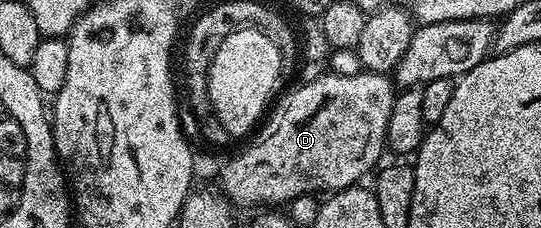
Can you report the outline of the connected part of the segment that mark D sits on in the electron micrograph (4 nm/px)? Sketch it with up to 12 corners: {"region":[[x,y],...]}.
{"region":[[390,75],[278,97],[224,166],[232,205],[358,185],[385,152]]}

